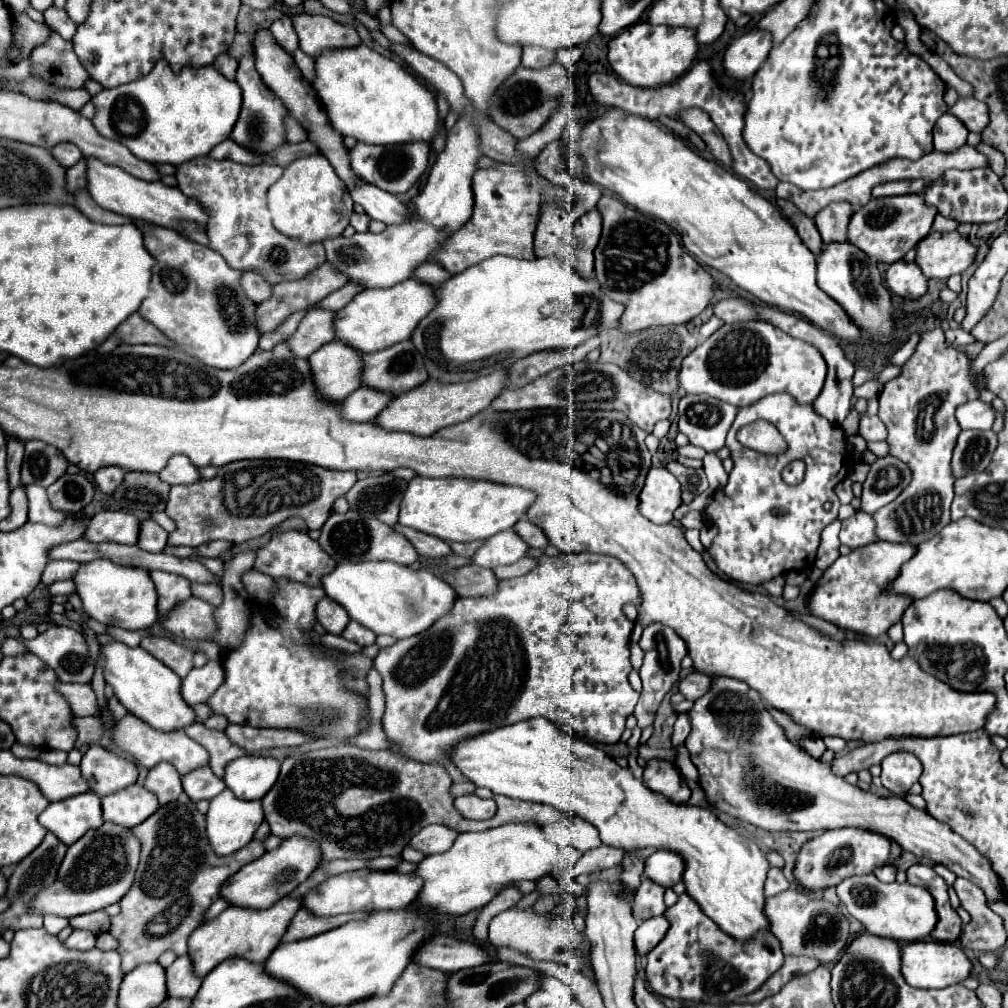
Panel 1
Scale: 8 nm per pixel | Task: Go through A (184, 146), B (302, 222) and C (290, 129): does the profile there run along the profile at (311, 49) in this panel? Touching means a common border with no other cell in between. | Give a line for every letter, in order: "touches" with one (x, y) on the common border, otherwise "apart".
A: apart
B: apart
C: apart

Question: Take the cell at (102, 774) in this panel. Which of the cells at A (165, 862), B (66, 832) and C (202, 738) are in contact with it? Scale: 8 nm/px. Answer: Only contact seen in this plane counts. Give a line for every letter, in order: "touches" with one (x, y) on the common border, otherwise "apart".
A: apart
B: touches (96, 793)
C: apart

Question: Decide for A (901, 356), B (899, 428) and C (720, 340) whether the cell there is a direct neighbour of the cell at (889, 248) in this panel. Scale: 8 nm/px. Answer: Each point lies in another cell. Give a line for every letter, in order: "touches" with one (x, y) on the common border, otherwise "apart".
A: apart
B: apart
C: apart

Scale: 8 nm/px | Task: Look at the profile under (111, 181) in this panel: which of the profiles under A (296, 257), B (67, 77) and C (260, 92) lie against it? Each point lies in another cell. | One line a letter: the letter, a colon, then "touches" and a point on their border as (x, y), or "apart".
A: touches (199, 203)
B: apart
C: apart

